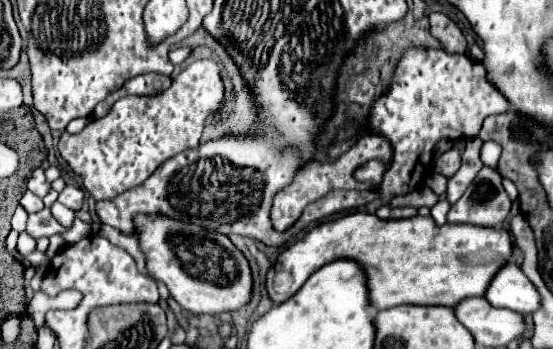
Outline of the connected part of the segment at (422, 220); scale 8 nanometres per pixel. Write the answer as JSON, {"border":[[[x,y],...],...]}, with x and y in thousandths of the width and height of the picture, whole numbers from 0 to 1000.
{"border":[[[637,610],[593,639],[568,650],[550,685],[521,708],[506,736],[495,771],[481,788],[481,828],[492,862],[510,868],[524,857],[550,805],[575,777],[582,759],[611,742],[629,736],[655,754],[658,777],[665,777],[665,828],[676,885],[705,885],[716,874],[807,874],[825,880],[835,857],[846,851],[875,851],[886,805],[893,788],[911,765],[926,736],[926,679],[915,656],[890,656],[890,650],[846,650],[846,645],[788,645],[785,628],[752,616],[741,628],[720,633],[691,633],[669,610]]]}

